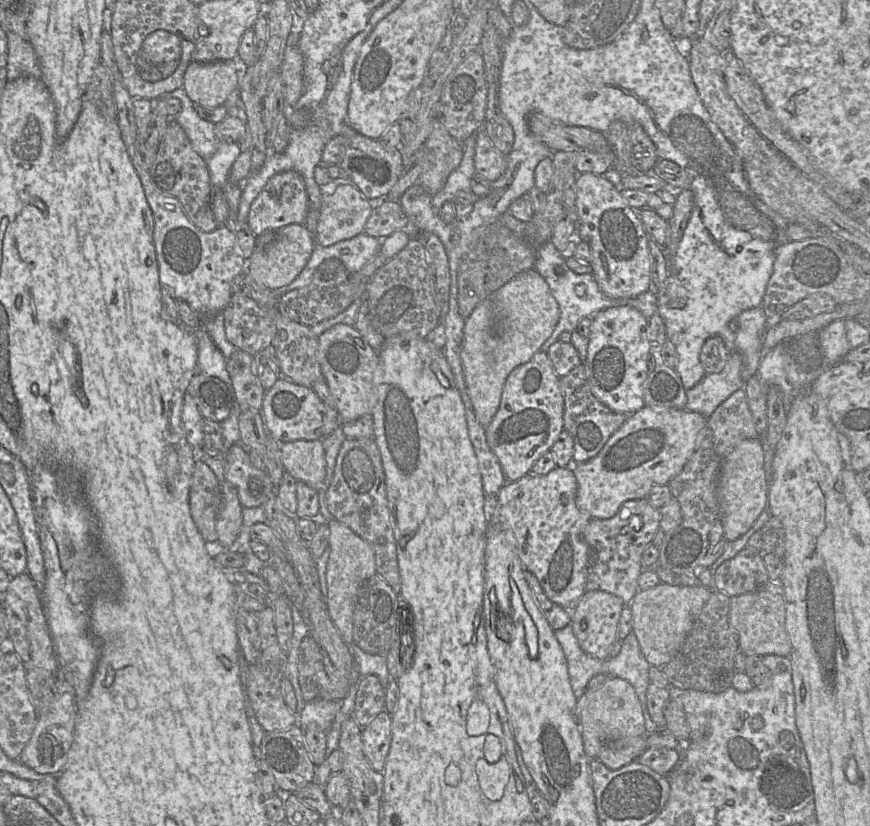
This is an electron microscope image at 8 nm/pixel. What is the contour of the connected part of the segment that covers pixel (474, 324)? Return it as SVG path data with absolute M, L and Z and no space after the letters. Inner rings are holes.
M530 269L516 275L510 282L497 290L490 300L480 303L466 319L460 358L467 393L471 400L475 416L482 426L487 427L495 416L499 408L505 381L510 372L517 366L528 362L536 352L541 350L543 344L553 333L559 321L559 316L559 305L552 295L548 283L539 272L535 269ZM492 304L500 307L507 322L506 331L497 341L494 341L490 337L493 320L491 311Z

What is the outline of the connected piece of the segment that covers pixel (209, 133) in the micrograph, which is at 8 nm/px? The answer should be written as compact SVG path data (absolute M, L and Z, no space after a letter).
M183 86L170 94L181 103L181 111L176 117L177 123L185 131L193 149L203 158L209 158L221 144L215 135L216 124L198 115L195 104L187 96Z

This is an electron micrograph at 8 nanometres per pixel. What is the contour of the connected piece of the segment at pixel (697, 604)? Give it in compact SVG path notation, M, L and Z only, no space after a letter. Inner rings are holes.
M663 582L636 593L628 605L632 614L632 629L651 666L660 668L677 654L710 594L711 590L702 586L678 586Z

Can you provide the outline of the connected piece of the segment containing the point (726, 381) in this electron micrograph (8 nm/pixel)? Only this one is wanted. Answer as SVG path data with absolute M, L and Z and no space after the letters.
M734 349L720 373L705 374L703 379L686 390L686 409L708 418L732 393L743 388L743 360Z

